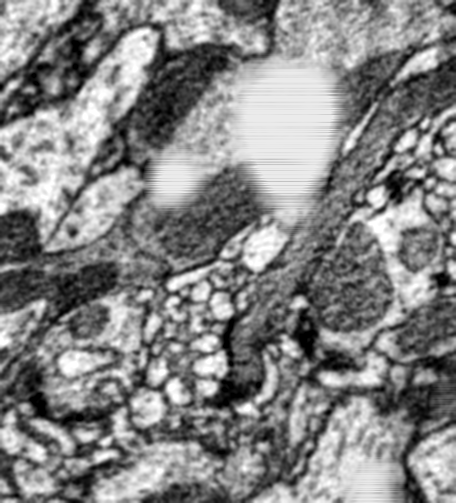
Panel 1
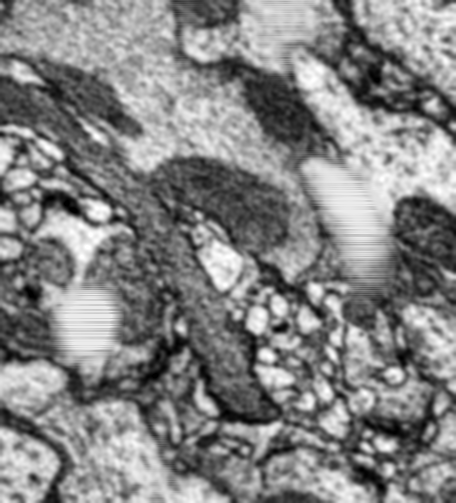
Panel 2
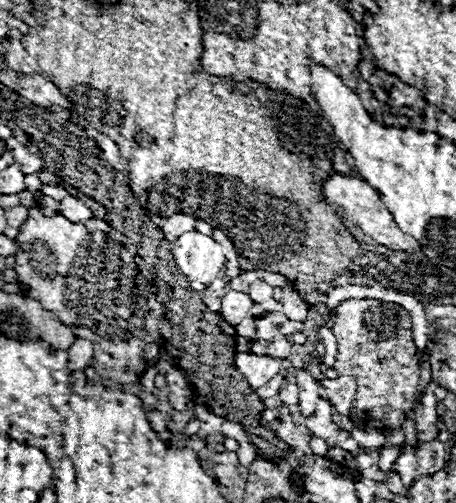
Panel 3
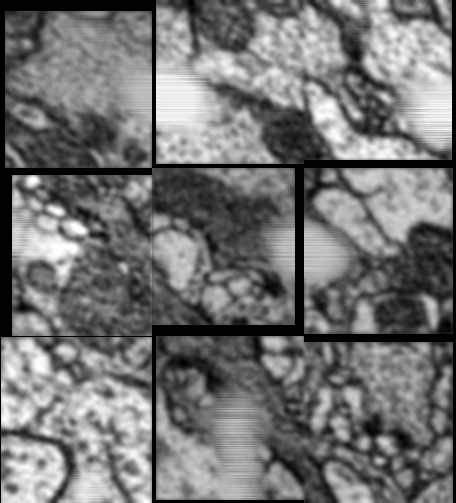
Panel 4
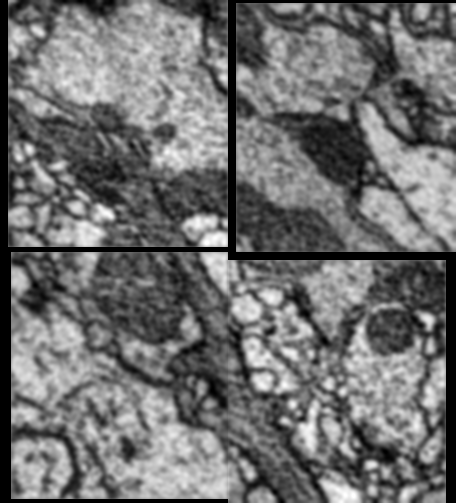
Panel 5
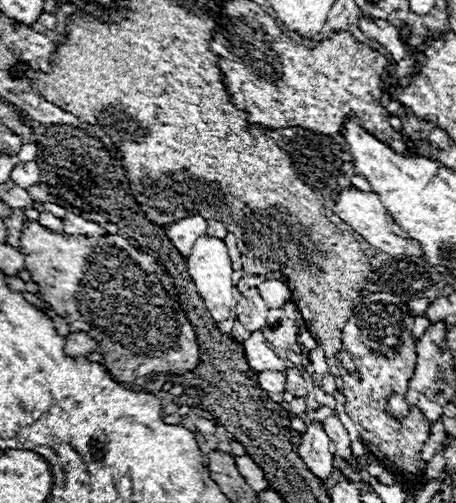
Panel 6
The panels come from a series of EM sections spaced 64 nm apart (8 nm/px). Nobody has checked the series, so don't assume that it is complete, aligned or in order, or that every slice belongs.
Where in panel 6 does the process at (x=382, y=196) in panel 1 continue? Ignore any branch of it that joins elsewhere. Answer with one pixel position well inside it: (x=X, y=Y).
(x=74, y=223)

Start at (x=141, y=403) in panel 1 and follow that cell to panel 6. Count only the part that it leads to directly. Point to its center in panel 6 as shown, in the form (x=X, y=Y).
(x=335, y=431)

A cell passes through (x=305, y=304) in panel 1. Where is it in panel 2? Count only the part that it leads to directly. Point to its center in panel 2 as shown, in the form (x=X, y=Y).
(x=181, y=327)

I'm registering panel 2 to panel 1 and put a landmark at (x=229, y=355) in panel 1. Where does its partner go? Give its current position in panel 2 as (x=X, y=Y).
(x=247, y=368)

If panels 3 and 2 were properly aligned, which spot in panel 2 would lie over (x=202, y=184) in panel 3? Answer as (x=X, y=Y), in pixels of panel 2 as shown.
(x=198, y=177)

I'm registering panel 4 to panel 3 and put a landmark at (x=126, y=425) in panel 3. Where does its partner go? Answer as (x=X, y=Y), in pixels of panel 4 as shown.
(x=142, y=421)

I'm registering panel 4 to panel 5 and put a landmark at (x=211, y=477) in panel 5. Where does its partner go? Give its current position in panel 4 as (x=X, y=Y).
(x=207, y=476)

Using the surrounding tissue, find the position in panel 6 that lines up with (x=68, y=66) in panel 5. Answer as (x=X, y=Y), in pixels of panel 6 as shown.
(x=75, y=66)

